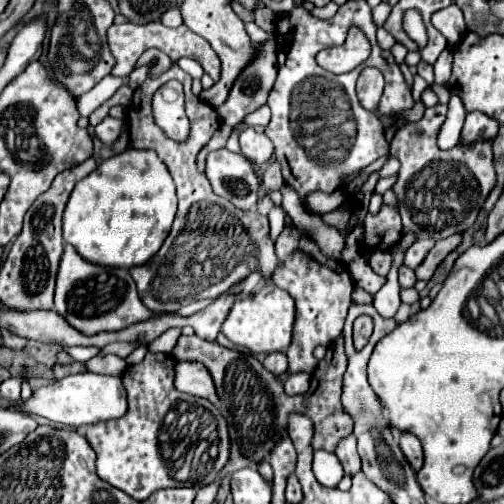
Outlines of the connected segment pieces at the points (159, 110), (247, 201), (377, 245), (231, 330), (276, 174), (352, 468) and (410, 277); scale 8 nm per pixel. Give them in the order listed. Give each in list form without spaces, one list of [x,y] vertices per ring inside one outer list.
[[[179,81],[165,83],[153,95],[153,119],[169,139],[177,143],[187,141],[189,119],[183,109],[183,85]]]
[[[219,149],[207,155],[207,179],[215,195],[231,201],[235,207],[247,211],[255,209],[259,177],[251,163],[229,149]]]
[[[383,205],[377,214],[368,213],[364,220],[364,229],[363,245],[366,249],[389,249],[403,235],[397,207]]]
[[[265,285],[259,291],[255,291],[253,299],[247,297],[233,305],[221,331],[235,345],[247,347],[253,353],[269,355],[275,351],[285,351],[291,345],[293,323],[295,323],[295,301],[291,299],[291,295],[287,295],[287,291],[275,285]]]
[[[271,163],[265,173],[263,173],[263,183],[261,183],[261,191],[259,191],[259,199],[265,199],[271,191],[279,191],[283,187],[283,177],[281,177],[281,167],[279,163]]]
[[[353,435],[345,437],[339,443],[335,455],[339,457],[339,461],[341,461],[343,469],[345,469],[345,475],[353,477],[355,473],[361,471],[361,459],[359,459],[359,453],[357,453],[357,447],[355,447],[355,437]]]
[[[401,265],[401,267],[399,267],[399,285],[401,285],[401,287],[413,287],[415,281],[417,281],[415,273],[413,273],[409,267]]]

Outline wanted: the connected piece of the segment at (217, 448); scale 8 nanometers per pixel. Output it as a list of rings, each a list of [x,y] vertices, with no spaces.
[[[147,351],[141,363],[127,367],[123,385],[129,395],[127,415],[117,421],[103,421],[87,427],[87,441],[97,453],[97,475],[137,501],[143,501],[165,487],[209,485],[227,465],[231,449],[227,419],[223,419],[221,411],[211,401],[187,395],[175,387],[175,359],[167,353]]]

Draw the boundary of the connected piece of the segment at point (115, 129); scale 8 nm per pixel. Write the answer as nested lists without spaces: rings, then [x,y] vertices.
[[[107,117],[107,119],[103,119],[103,121],[95,127],[95,135],[97,135],[105,145],[111,145],[111,143],[119,137],[119,133],[121,133],[123,125],[125,125],[125,121],[123,121],[123,119]]]

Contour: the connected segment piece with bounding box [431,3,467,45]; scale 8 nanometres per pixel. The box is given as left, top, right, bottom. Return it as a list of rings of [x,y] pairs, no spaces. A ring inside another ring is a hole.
[[[455,3],[449,5],[449,7],[445,7],[443,11],[437,11],[431,21],[445,35],[445,39],[449,41],[449,45],[457,45],[463,39],[463,33],[467,31],[463,13],[459,11],[459,7]]]

